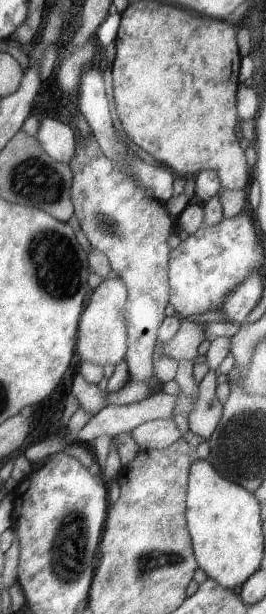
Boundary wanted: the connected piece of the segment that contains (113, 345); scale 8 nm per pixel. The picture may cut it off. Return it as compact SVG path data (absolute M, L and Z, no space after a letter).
M106 278L92 290L91 298L79 317L77 326L76 355L80 363L91 361L102 367L107 363L118 364L127 353L126 326L127 288L120 278Z

